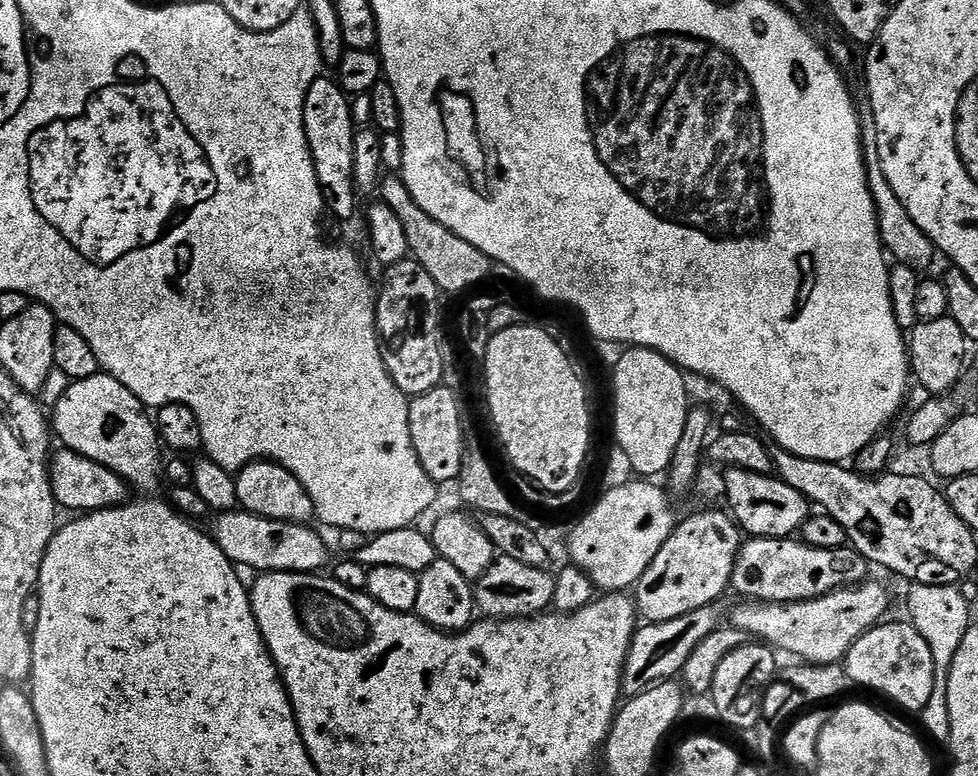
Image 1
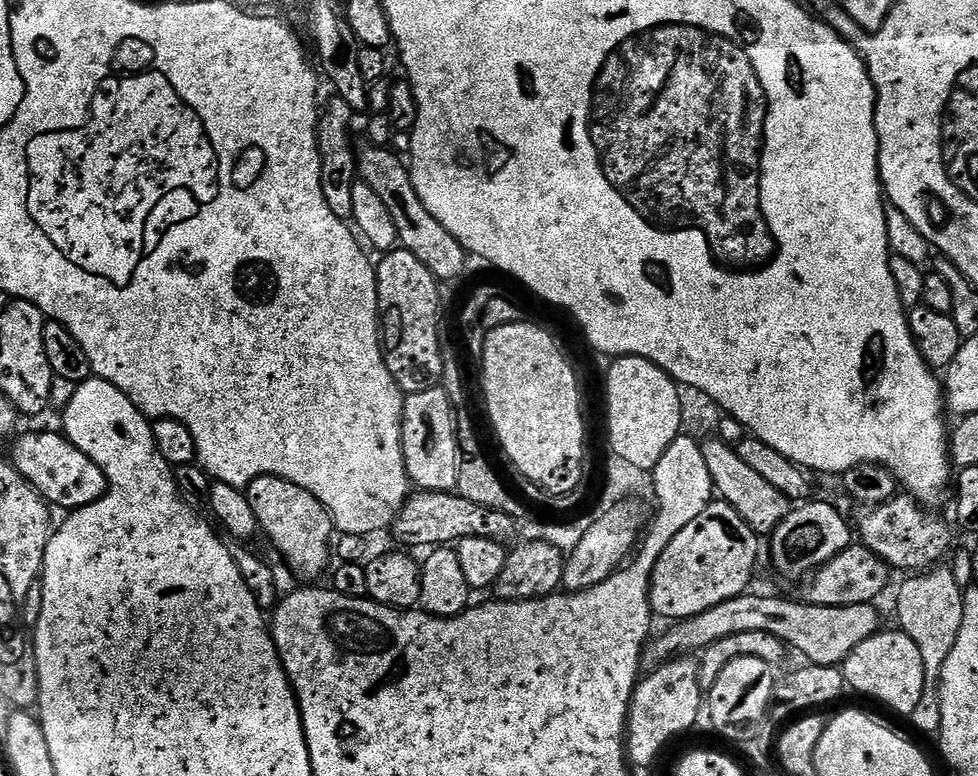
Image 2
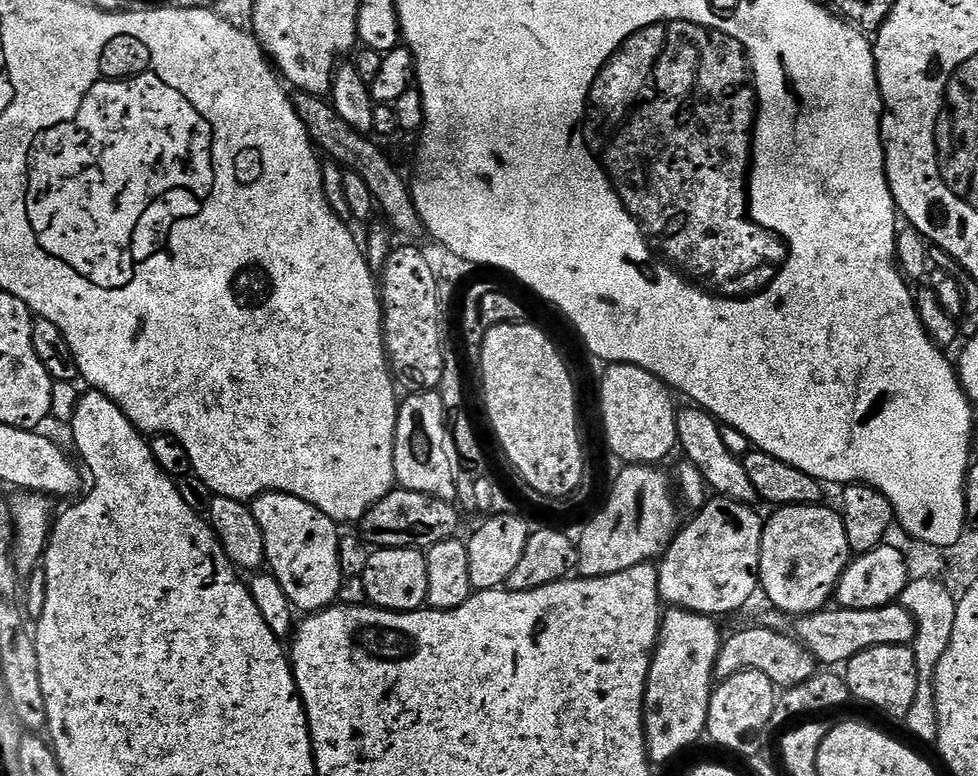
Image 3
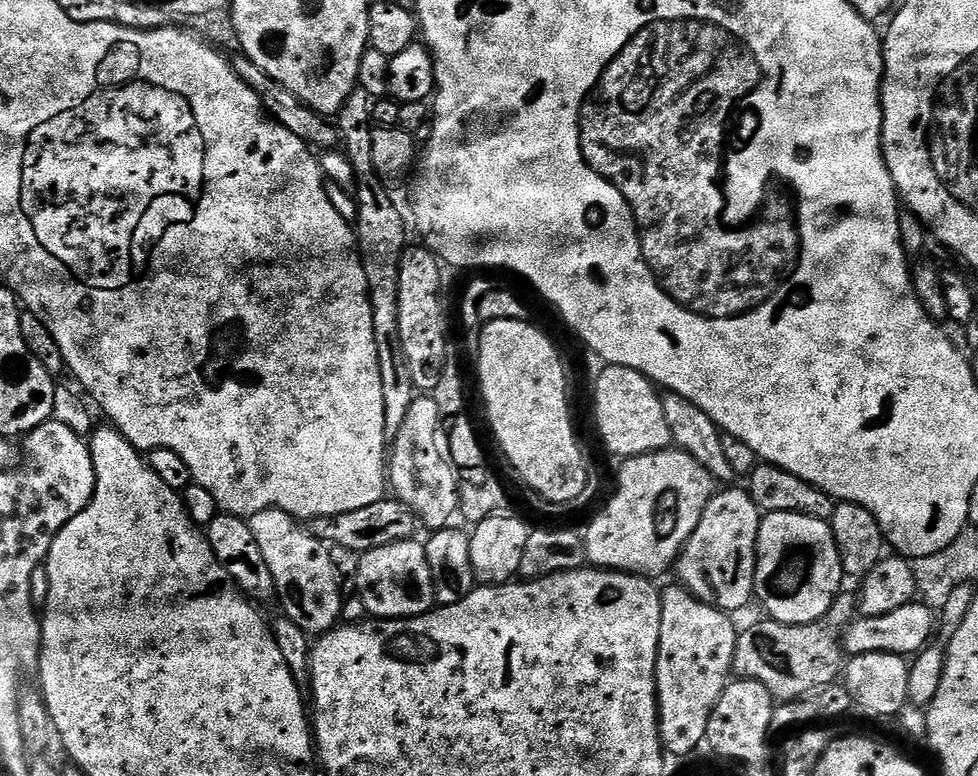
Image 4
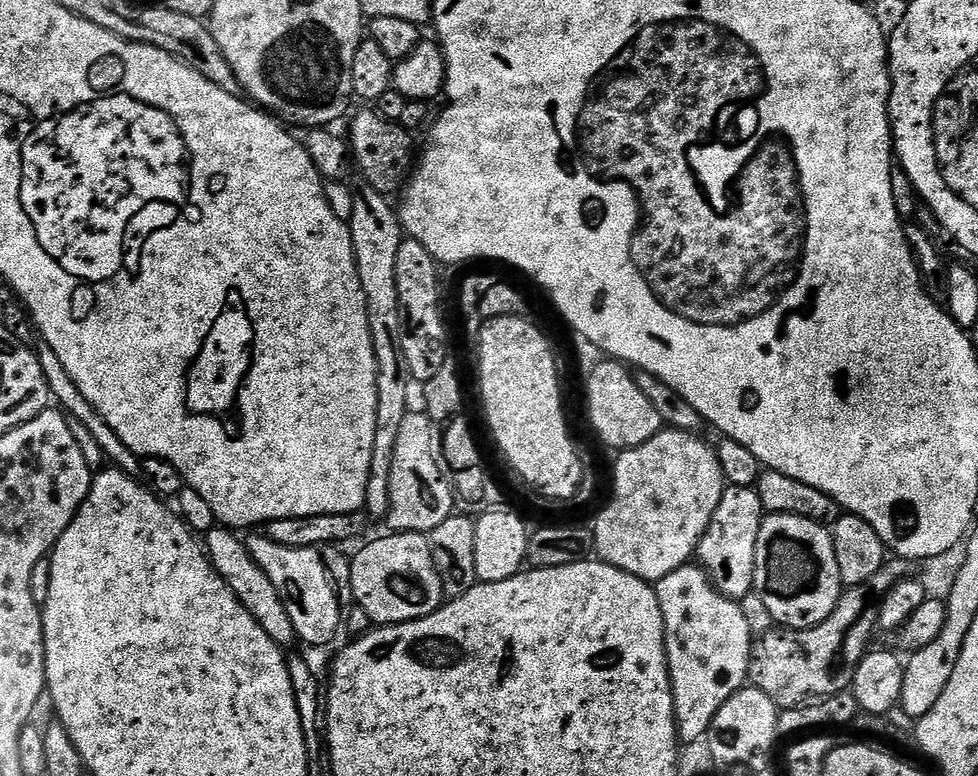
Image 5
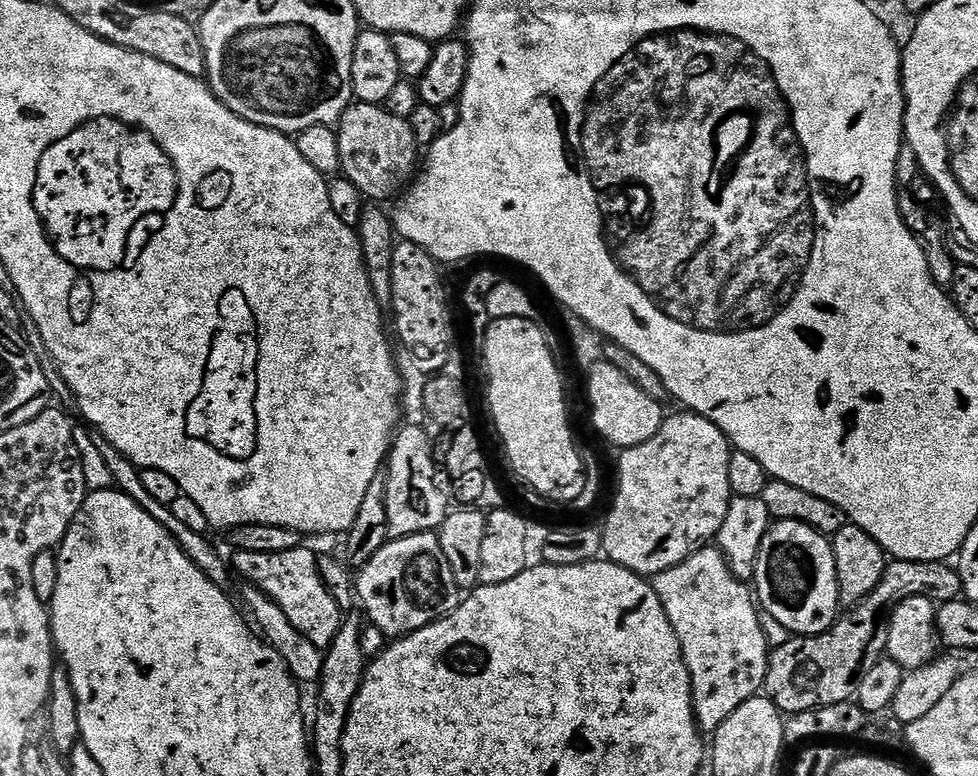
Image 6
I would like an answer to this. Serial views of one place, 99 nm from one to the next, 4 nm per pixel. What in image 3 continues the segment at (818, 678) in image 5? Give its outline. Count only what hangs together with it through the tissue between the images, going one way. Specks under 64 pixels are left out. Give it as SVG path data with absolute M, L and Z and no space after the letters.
M757 626L744 628L721 643L720 653L714 662L712 679L716 684L721 684L734 674L761 672L766 674L766 678L770 678L770 682L775 684L777 689L783 690L806 682L806 678L816 675L817 671L818 662L795 635L787 636L780 628Z

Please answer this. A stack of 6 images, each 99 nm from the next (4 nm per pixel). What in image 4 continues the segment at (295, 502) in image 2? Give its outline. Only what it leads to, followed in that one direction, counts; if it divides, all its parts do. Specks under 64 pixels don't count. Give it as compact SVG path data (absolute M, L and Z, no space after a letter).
M267 508L247 517L247 521L270 566L270 574L274 574L278 604L284 607L281 608L283 615L316 638L337 627L341 619L342 578L330 558L329 545L318 539L311 527L305 526L297 517L281 508Z

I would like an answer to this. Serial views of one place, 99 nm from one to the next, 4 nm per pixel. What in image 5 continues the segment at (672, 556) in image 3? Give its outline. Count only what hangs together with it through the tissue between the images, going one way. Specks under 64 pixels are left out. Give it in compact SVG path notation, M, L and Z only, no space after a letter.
M725 487L722 502L714 510L714 518L700 540L698 564L708 573L716 591L737 602L742 601L748 592L753 591L756 579L756 547L758 530L762 526L766 513L762 498L758 498L755 487Z

